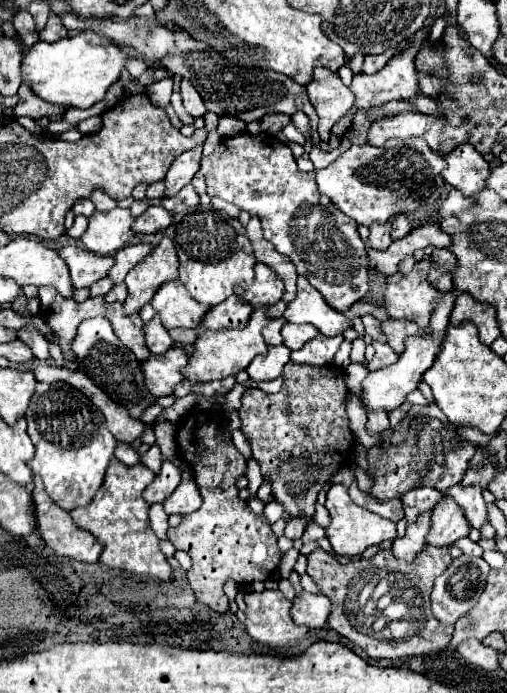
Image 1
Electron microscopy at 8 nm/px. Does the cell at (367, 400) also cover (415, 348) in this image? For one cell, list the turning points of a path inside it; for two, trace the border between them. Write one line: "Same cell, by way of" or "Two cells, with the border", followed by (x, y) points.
Same cell, by way of (394, 376)

